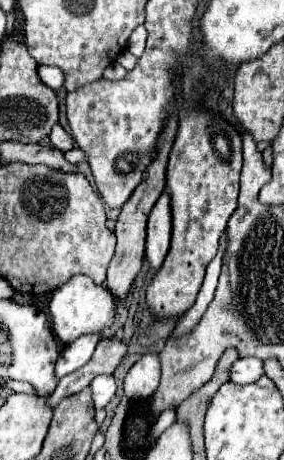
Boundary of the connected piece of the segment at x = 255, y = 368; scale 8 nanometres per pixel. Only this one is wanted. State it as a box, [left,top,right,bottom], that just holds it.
[231,358,263,384]

